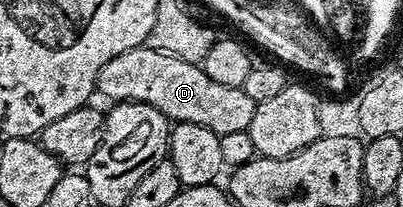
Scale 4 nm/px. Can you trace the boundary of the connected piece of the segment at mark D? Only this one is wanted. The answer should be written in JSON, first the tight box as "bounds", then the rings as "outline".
{"bounds":[96,45,258,136],"outline":[[[144,45],[119,53],[119,57],[111,57],[99,73],[96,90],[100,94],[102,91],[109,101],[146,103],[159,109],[170,121],[203,125],[219,136],[248,131],[258,105],[247,97],[243,88],[211,81],[204,66]]]}

